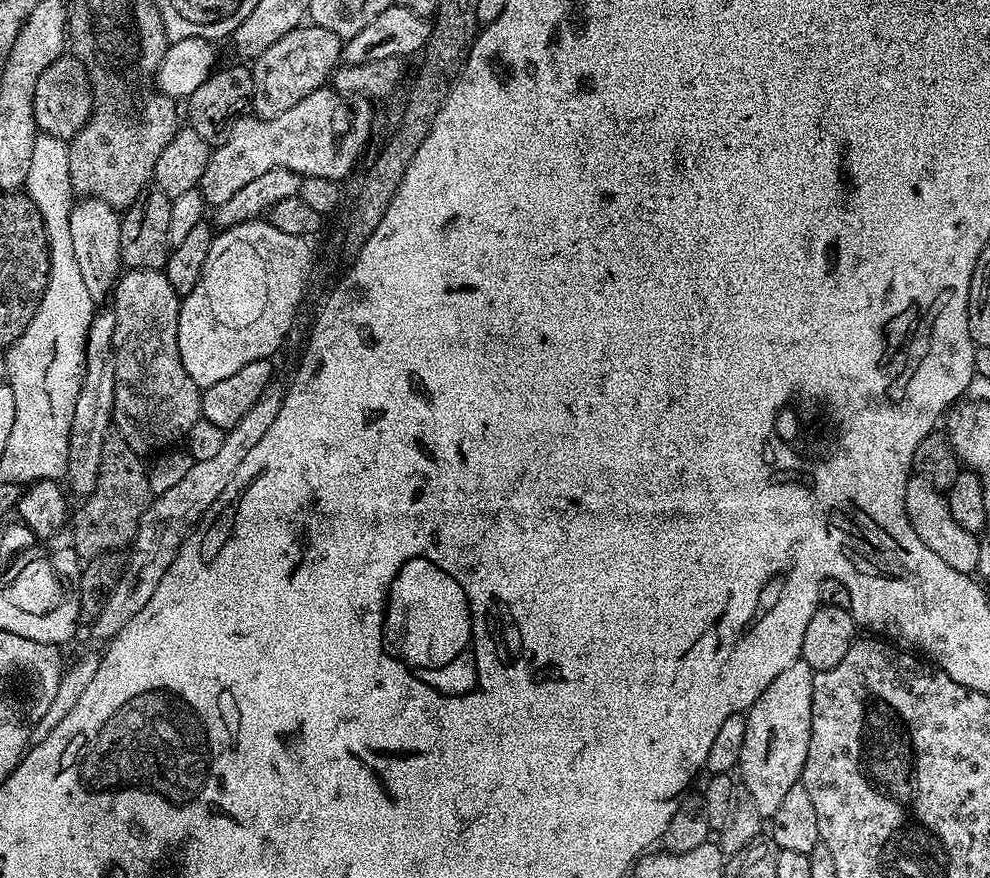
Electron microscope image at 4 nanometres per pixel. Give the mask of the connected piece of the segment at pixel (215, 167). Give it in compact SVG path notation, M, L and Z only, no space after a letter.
M325 86L314 90L314 94L306 94L298 106L290 106L286 114L278 114L273 120L262 120L252 114L239 117L222 142L211 149L208 165L198 185L200 193L204 195L205 205L215 206L228 201L232 195L238 194L238 190L242 190L242 186L246 186L246 182L254 182L254 178L275 168L297 172L302 178L317 176L343 181L343 176L348 176L355 170L356 163L360 160L360 151L367 146L368 139L372 136L372 104L371 99L341 96L331 87Z

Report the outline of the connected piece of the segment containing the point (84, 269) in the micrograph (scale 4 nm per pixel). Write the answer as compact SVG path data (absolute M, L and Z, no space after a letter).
M80 198L73 203L68 221L70 222L70 239L74 246L74 259L78 261L78 270L86 281L86 290L90 290L93 302L107 301L113 295L117 280L122 275L120 262L120 221L121 213L106 202L91 198Z

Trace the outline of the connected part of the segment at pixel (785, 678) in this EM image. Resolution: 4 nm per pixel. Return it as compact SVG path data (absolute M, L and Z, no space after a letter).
M798 659L762 690L746 713L746 738L742 742L738 773L748 791L747 799L764 818L771 818L778 806L782 806L790 786L800 783L810 746L813 694L812 668Z

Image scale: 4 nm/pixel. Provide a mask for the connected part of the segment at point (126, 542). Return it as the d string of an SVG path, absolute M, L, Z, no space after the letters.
M119 434L108 435L102 446L102 464L98 466L98 482L91 494L81 503L84 505L77 512L75 509L70 520L73 544L71 547L74 549L75 555L81 558L91 558L101 556L104 552L124 550L136 539L136 531L140 525L142 514L146 514L148 505L154 499L154 494L150 490L150 482L148 481L148 468L140 460L143 460L141 453L133 450Z

